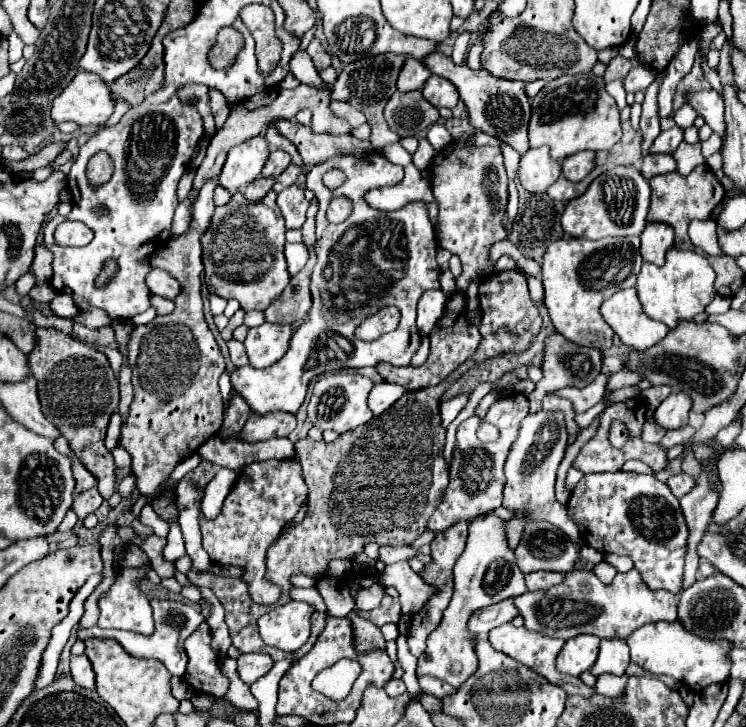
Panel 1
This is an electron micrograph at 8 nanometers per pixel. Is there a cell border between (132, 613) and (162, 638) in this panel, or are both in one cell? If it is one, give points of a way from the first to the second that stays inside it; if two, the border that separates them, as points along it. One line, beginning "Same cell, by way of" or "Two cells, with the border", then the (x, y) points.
Two cells, with the border (97, 625), (100, 626), (100, 628), (105, 629), (127, 630), (137, 632), (143, 635), (153, 634), (155, 630), (155, 624), (149, 601)

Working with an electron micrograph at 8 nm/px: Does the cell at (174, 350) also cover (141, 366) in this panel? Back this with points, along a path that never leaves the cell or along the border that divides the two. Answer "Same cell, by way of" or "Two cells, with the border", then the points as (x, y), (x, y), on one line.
Same cell, by way of (163, 365)

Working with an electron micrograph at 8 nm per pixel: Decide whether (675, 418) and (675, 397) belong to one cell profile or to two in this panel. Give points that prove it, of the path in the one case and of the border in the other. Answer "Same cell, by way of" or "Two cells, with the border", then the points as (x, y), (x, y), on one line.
Same cell, by way of (675, 413)

